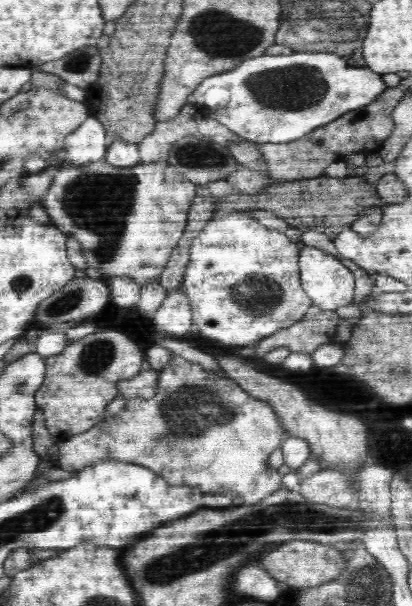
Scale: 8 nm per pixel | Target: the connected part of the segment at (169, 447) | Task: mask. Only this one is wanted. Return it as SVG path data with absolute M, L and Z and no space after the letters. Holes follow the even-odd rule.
M172 354L169 365L159 372L157 392L152 399L129 399L120 413L104 418L104 421L98 422L84 433L72 435L66 441L59 442L56 464L71 472L86 464L93 464L100 458L115 458L116 461L143 465L172 485L190 483L188 475L192 473L198 475L198 483L190 485L198 485L200 491L238 497L242 499L242 505L254 505L264 497L283 489L283 475L266 463L272 451L282 447L286 437L288 435L284 426L277 423L276 415L273 415L268 403L250 396L226 375L220 372L208 373L200 364ZM214 407L220 409L218 419L210 417L210 411L214 411Z

